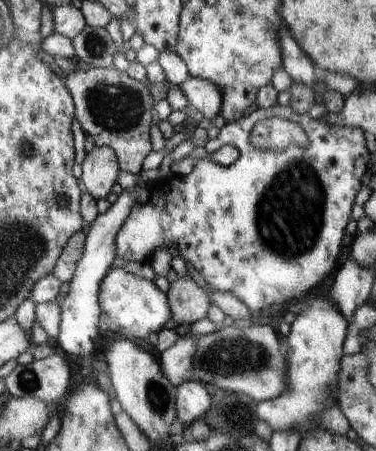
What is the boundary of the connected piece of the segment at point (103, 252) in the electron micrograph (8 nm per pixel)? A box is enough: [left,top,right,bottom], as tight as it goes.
[57,189,136,355]

